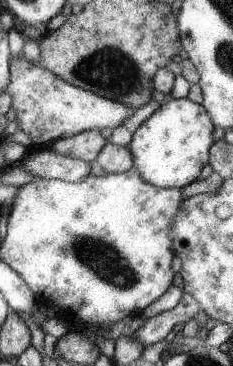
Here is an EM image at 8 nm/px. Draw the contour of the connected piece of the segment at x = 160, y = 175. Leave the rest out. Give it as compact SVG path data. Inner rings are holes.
M187 98L165 102L150 118L147 118L132 135L130 149L134 170L149 185L181 191L197 180L203 166L209 162L209 148L213 144L212 118L201 104Z

